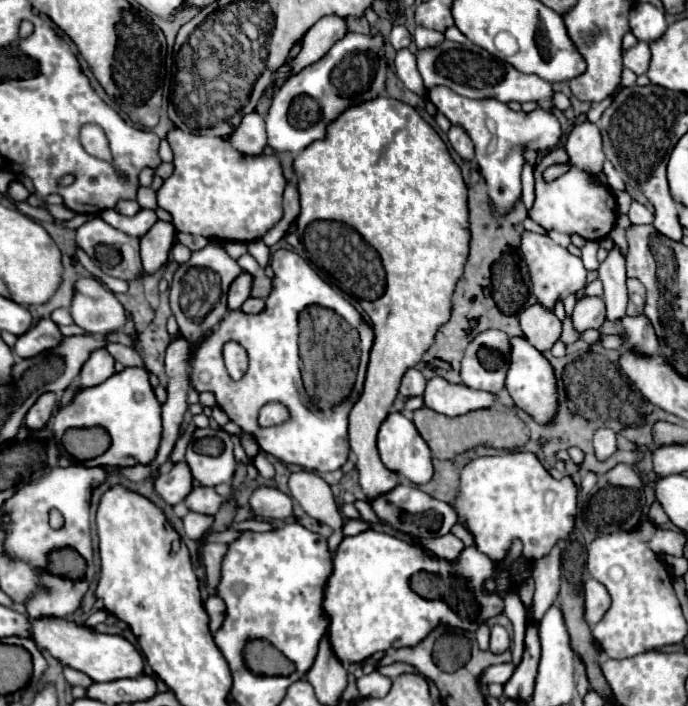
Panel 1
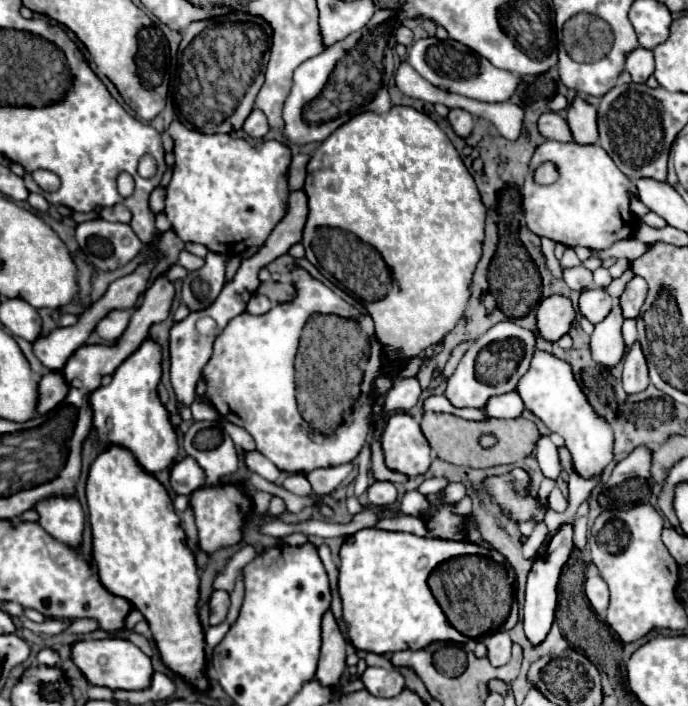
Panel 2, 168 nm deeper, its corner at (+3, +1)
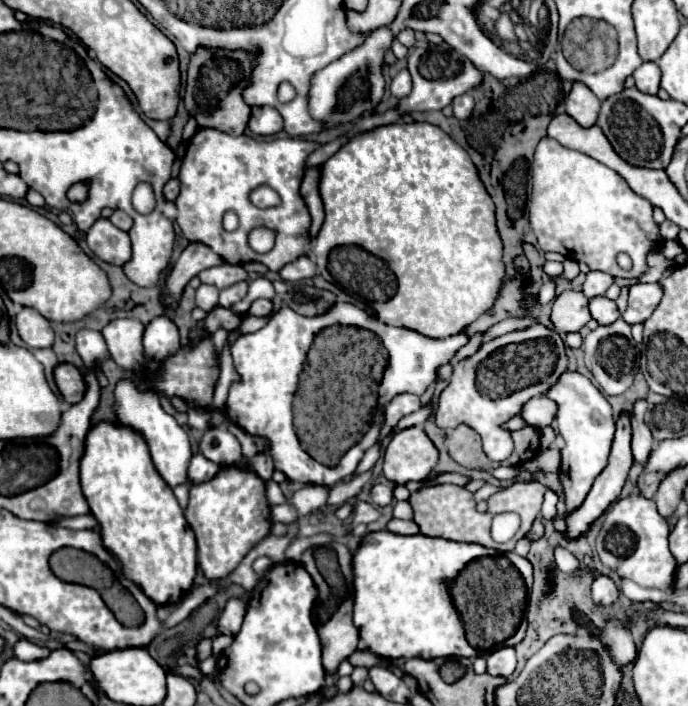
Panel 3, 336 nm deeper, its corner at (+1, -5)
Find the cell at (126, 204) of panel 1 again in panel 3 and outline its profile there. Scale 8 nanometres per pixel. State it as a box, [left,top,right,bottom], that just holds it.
[109,210,133,230]

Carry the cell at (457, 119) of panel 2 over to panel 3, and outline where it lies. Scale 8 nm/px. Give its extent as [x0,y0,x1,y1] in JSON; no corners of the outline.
[453,94,473,120]

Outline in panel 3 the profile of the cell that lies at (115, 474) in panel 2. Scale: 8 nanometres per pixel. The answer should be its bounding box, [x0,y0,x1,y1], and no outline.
[81,422,195,604]

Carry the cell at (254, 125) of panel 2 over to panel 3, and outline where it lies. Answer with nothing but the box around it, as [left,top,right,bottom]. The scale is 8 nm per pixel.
[249,106,283,136]

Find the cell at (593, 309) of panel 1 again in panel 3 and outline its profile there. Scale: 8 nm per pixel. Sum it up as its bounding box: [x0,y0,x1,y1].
[589,296,621,326]

